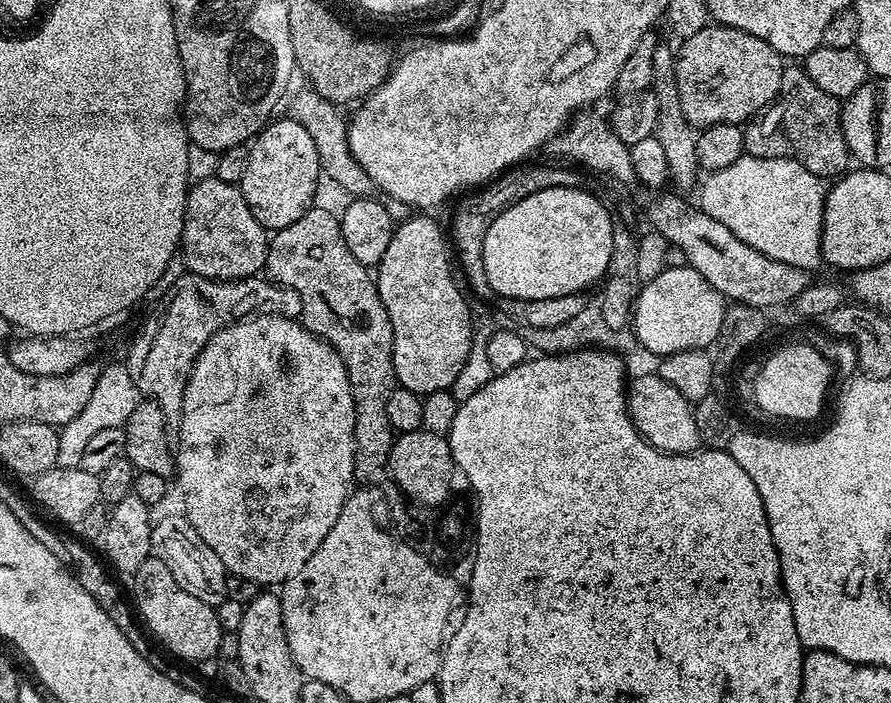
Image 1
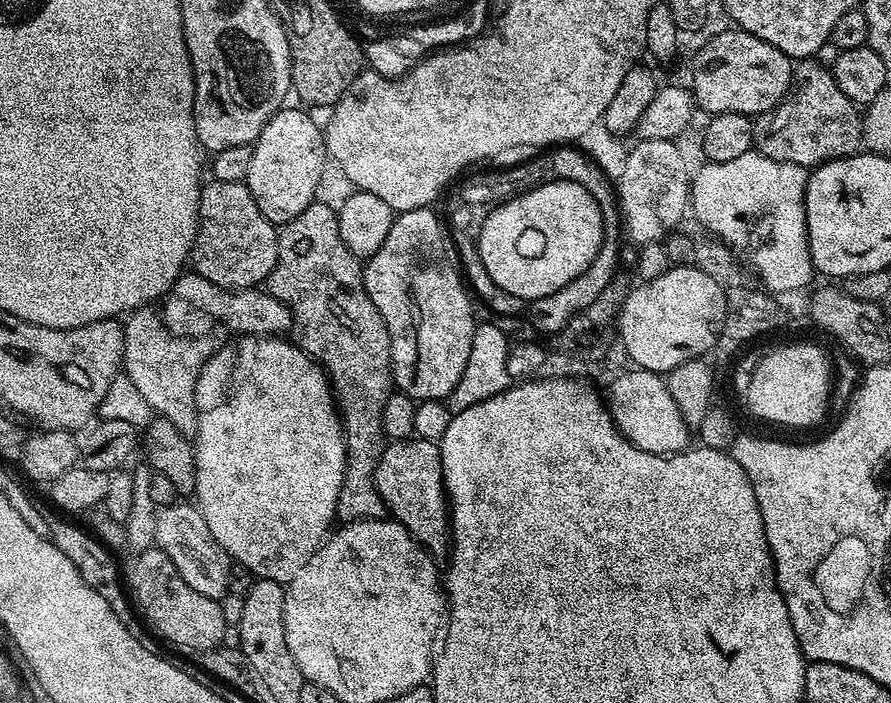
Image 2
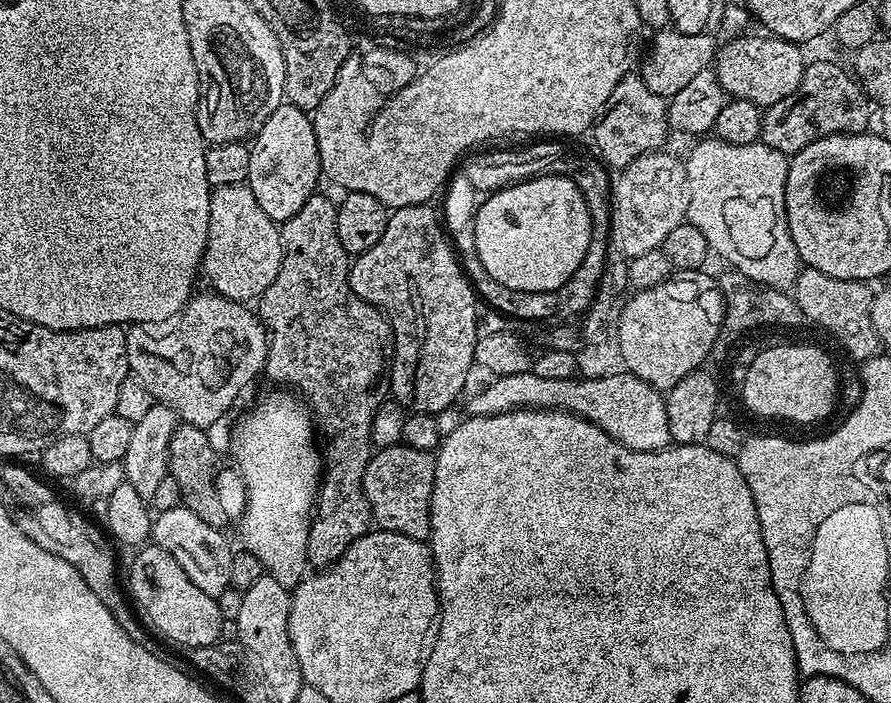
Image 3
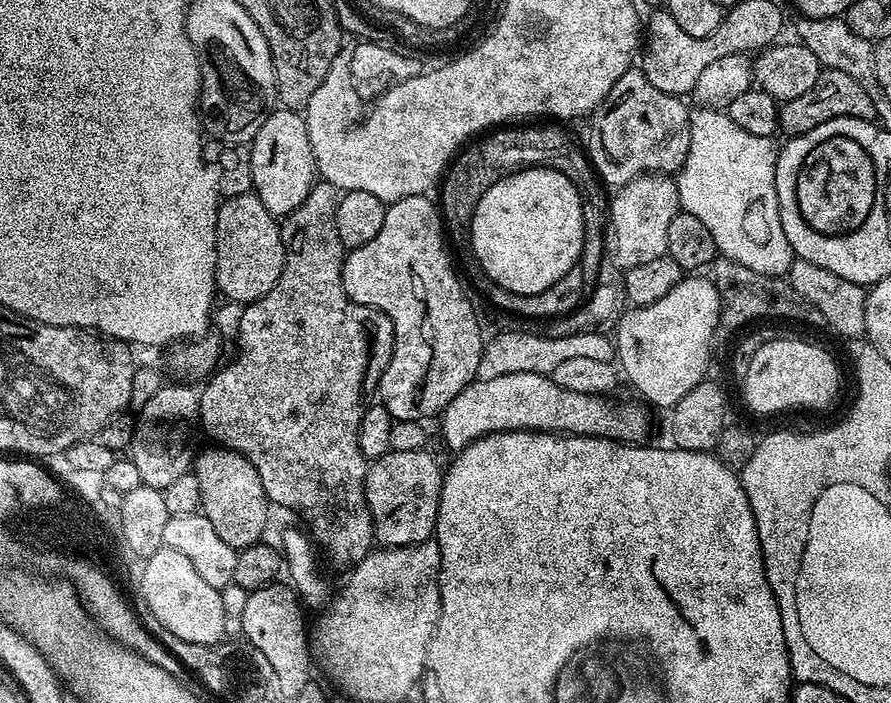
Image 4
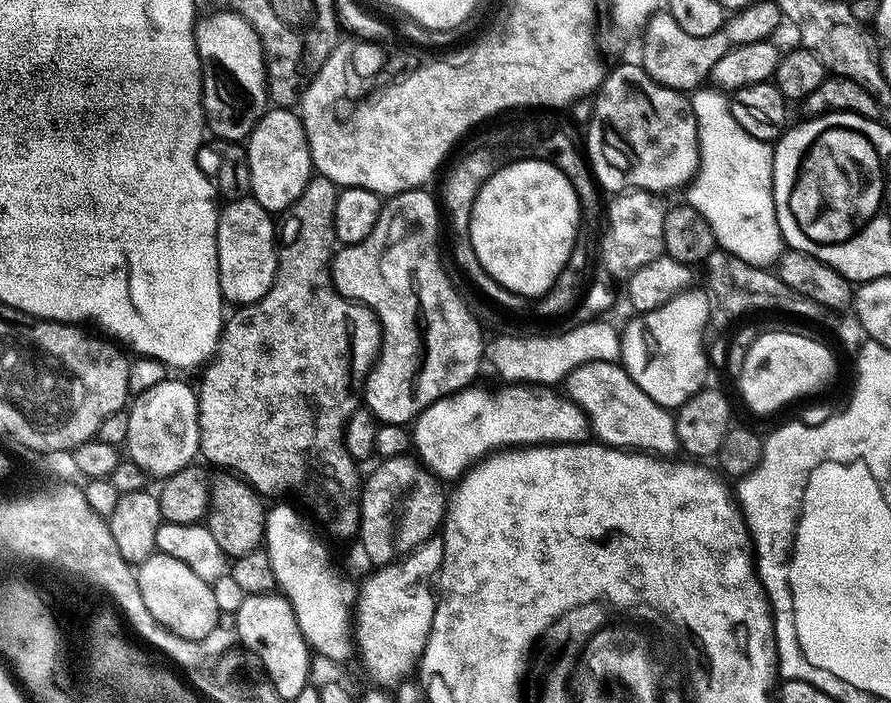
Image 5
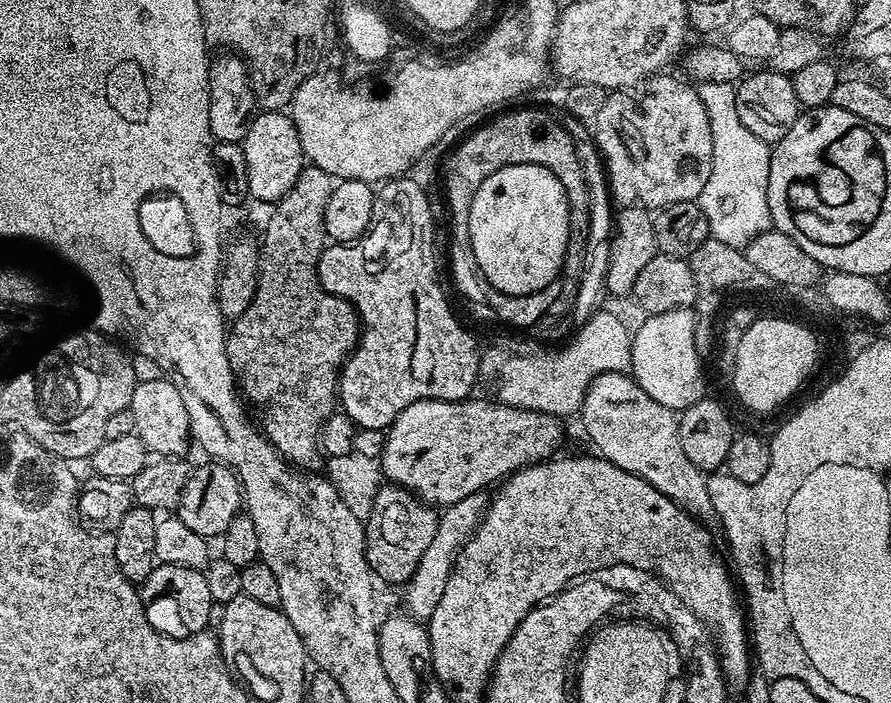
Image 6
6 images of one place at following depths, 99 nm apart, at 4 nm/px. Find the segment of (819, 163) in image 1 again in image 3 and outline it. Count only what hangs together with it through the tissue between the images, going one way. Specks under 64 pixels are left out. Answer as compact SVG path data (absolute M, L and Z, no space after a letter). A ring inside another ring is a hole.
M832 60L805 63L798 90L782 98L782 102L774 102L769 108L763 109L760 135L762 143L791 158L806 146L810 146L810 142L823 136L833 136L839 132L858 134L869 131L873 127L871 124L874 105L855 75L845 68Z

